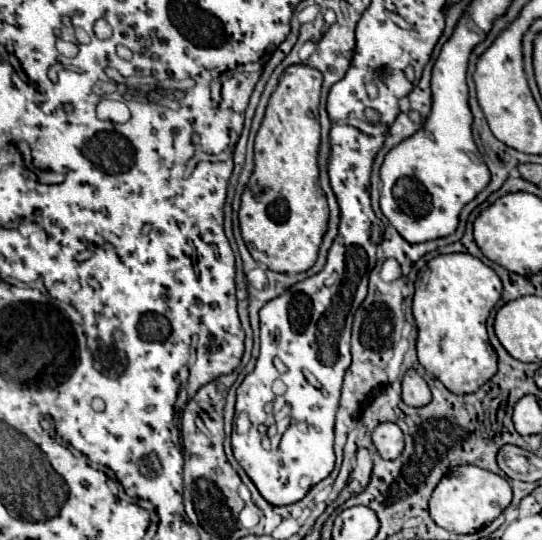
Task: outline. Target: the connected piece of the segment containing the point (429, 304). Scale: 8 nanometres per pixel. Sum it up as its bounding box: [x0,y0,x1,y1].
[412,252,502,394]

